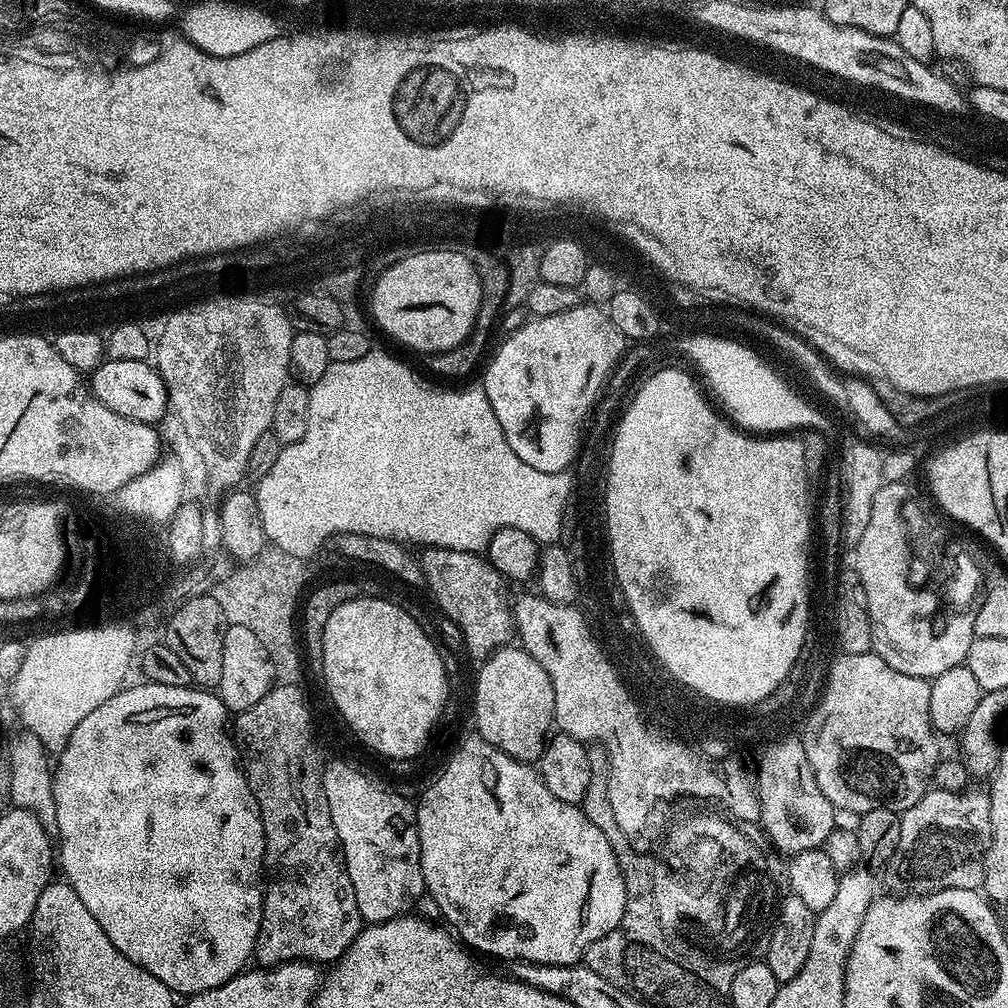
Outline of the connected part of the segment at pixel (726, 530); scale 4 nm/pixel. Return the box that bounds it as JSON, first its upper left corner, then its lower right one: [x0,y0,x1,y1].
[604,372,808,704]

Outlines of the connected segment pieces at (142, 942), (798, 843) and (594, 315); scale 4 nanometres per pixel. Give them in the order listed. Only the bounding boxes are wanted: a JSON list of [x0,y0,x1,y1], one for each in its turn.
[[52,682,266,998],[754,738,837,858],[482,306,621,469]]

